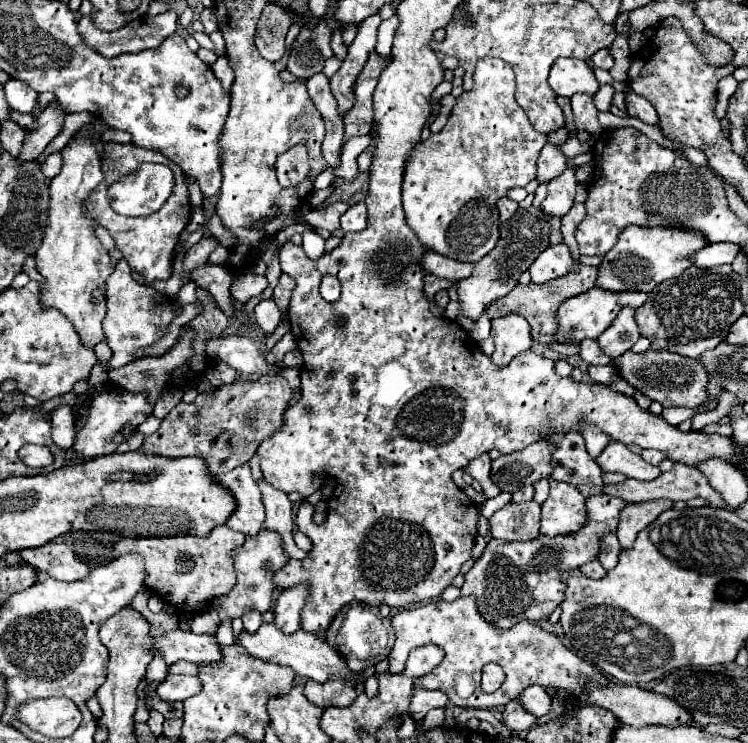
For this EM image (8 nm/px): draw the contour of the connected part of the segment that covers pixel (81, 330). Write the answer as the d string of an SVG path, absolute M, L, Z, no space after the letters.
M82 131L68 143L68 147L62 149L62 157L62 171L50 183L50 213L44 227L44 237L34 255L36 269L44 277L44 283L40 285L40 303L42 307L54 307L62 315L66 315L78 331L82 345L94 349L94 345L106 339L102 329L106 299L100 303L92 303L92 291L104 291L104 281L116 267L116 261L110 259L108 251L102 247L92 231L94 221L82 215L82 201L102 181L100 155L90 135Z

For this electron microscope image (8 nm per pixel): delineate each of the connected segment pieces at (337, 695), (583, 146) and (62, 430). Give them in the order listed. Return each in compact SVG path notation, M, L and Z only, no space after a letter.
M330 679L326 683L308 681L304 685L304 695L318 707L348 707L356 699L356 689L340 679Z
M571 136L567 139L565 144L562 145L562 151L566 157L568 157L568 163L575 167L573 163L573 157L576 153L586 153L591 151L591 142L580 143L576 136Z
M68 405L58 407L52 417L52 441L60 449L70 449L74 443L74 415Z

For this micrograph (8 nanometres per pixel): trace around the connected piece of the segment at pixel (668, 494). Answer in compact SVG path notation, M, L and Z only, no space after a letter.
M676 463L672 471L662 473L658 479L650 483L638 483L636 479L628 479L620 485L606 485L606 495L628 499L630 503L642 503L657 499L670 501L688 501L694 497L706 499L714 507L726 507L720 495L710 487L708 479L694 467Z

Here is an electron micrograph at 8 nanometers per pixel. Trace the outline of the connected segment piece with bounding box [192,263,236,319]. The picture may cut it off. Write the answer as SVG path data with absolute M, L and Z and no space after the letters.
M206 263L202 267L198 267L196 271L192 271L192 281L198 287L204 287L212 293L212 297L216 299L218 307L222 309L222 313L232 319L236 307L232 305L232 295L230 295L230 285L232 285L232 275L224 265L214 265L214 263Z

